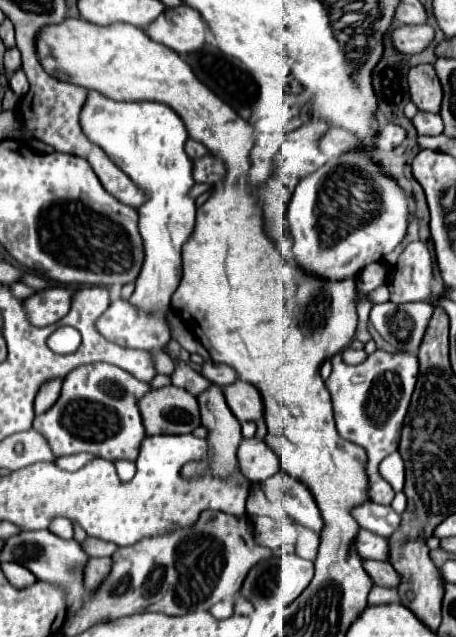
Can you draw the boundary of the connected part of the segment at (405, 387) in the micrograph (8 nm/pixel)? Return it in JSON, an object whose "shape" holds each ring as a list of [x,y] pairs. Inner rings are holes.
{"shape":[[[376,350],[362,364],[348,366],[342,362],[340,354],[332,358],[332,374],[326,380],[326,388],[332,396],[334,418],[338,434],[362,446],[368,452],[368,498],[376,504],[390,506],[394,500],[394,490],[378,474],[378,464],[392,452],[398,450],[402,422],[410,406],[410,398],[418,380],[418,358],[404,352],[384,352]]]}

